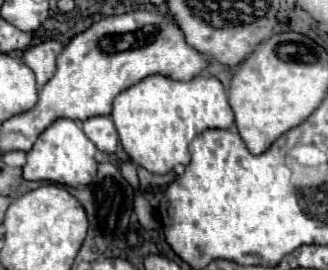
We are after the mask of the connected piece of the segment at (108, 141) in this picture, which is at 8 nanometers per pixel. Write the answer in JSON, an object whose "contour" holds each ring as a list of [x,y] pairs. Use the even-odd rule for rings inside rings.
{"contour":[[[94,116],[84,122],[84,134],[96,144],[98,150],[112,154],[118,146],[118,132],[110,116]]]}

